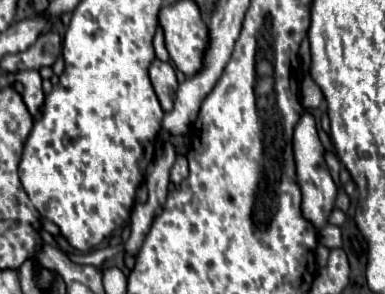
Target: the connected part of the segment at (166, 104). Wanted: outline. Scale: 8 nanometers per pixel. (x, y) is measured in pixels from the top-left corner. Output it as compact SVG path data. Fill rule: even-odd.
M152 62L150 66L150 80L152 86L156 90L156 96L162 104L164 112L170 112L174 106L174 98L176 98L176 90L178 90L178 80L176 80L176 72L168 62Z

